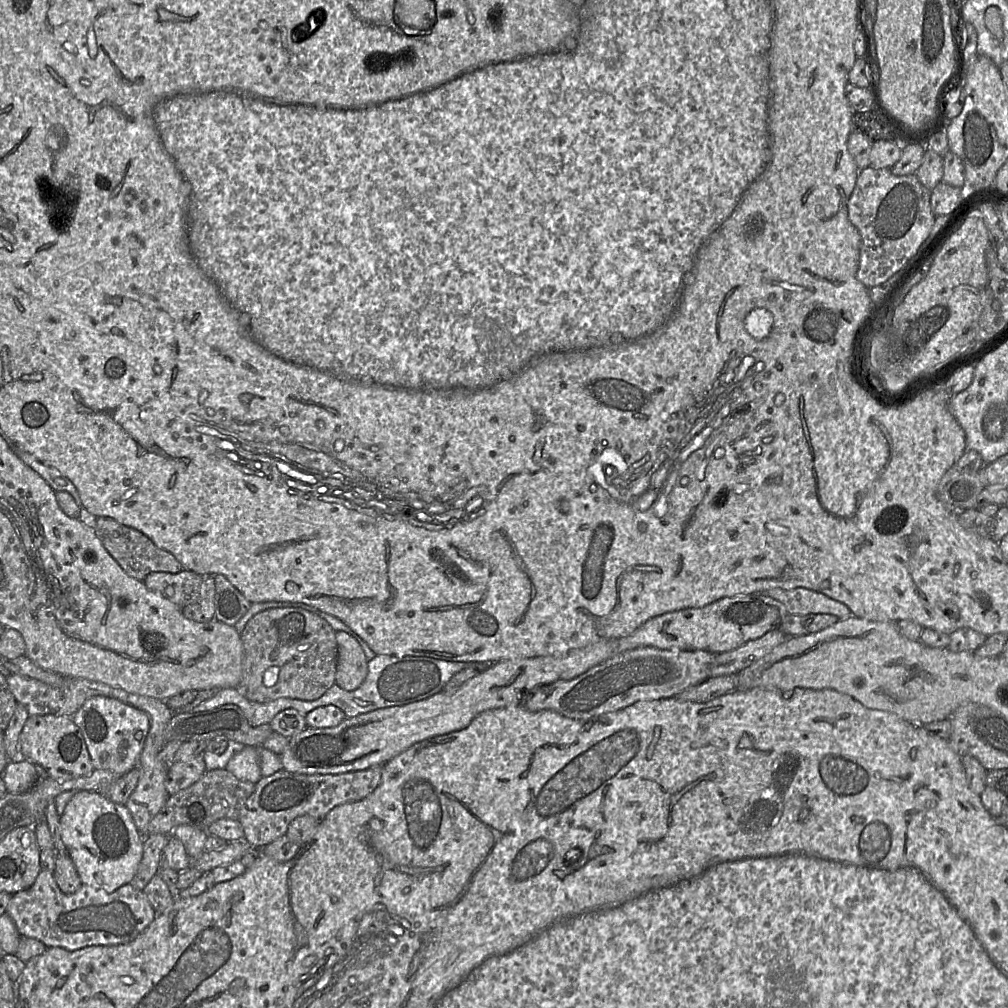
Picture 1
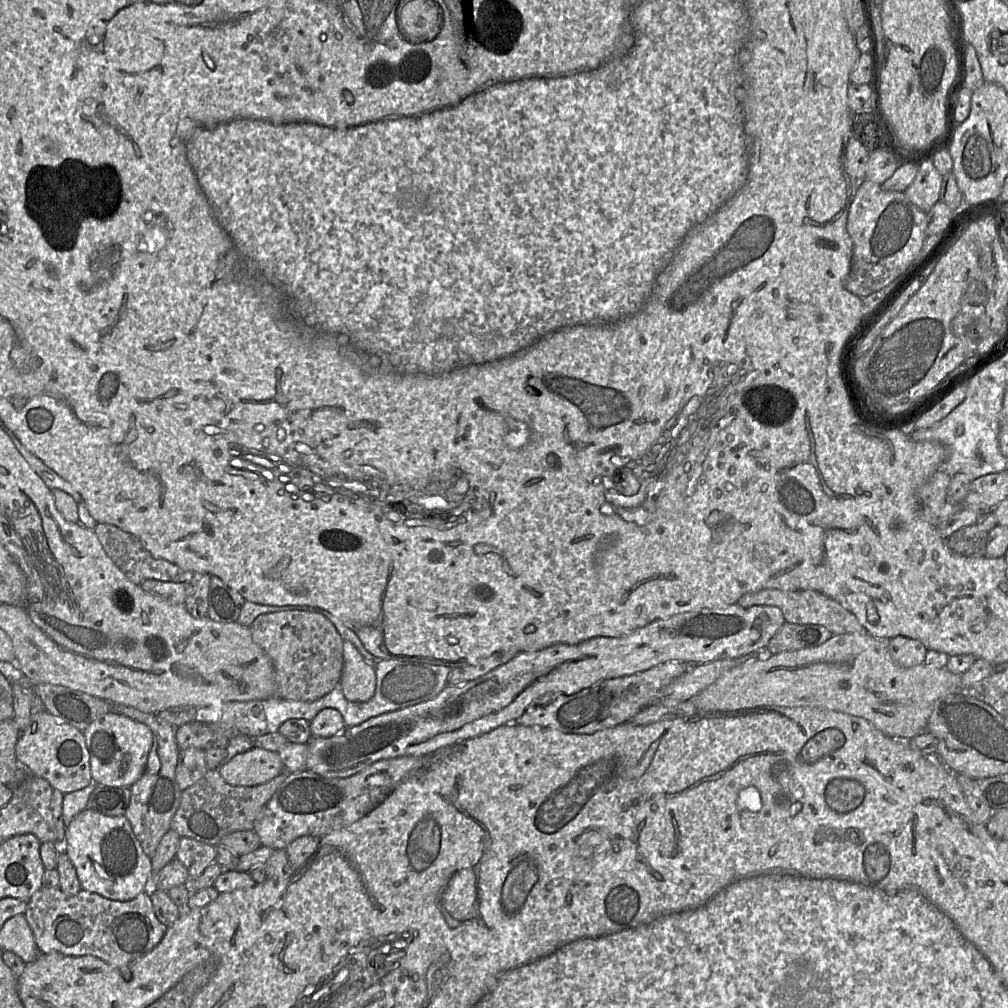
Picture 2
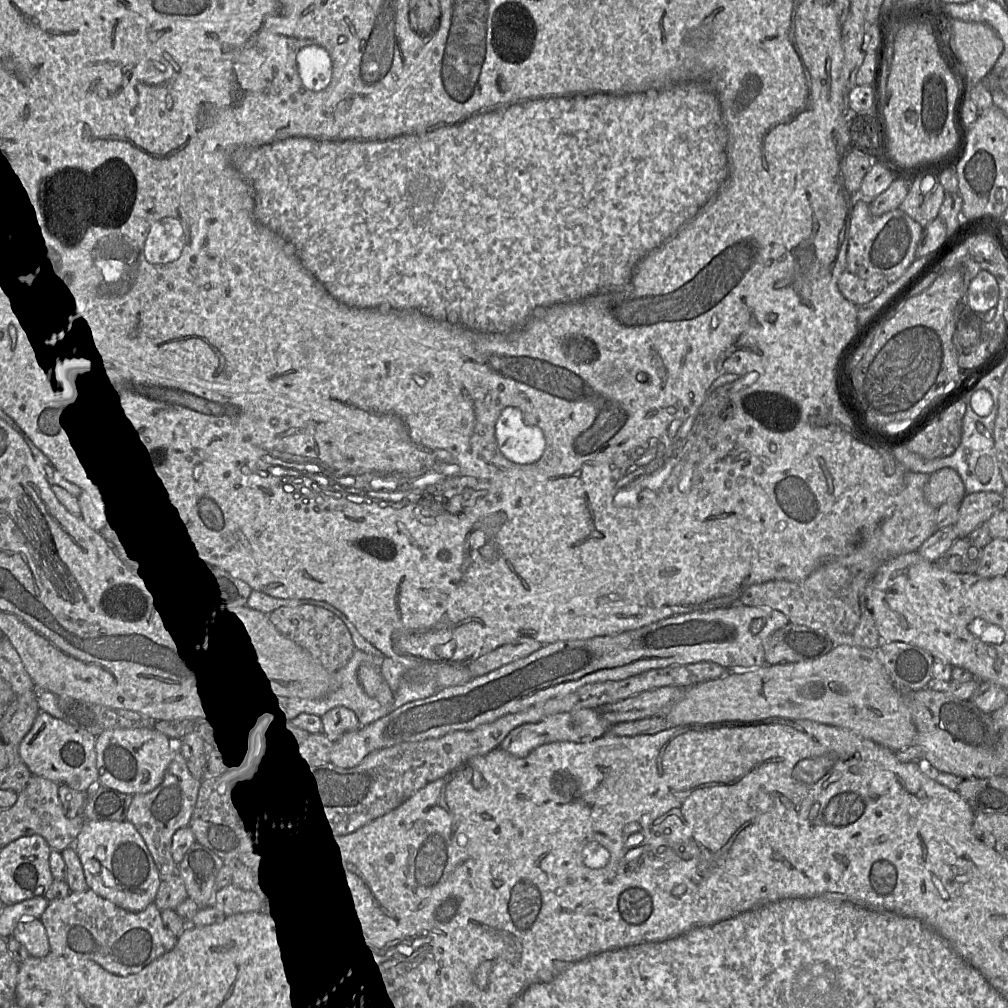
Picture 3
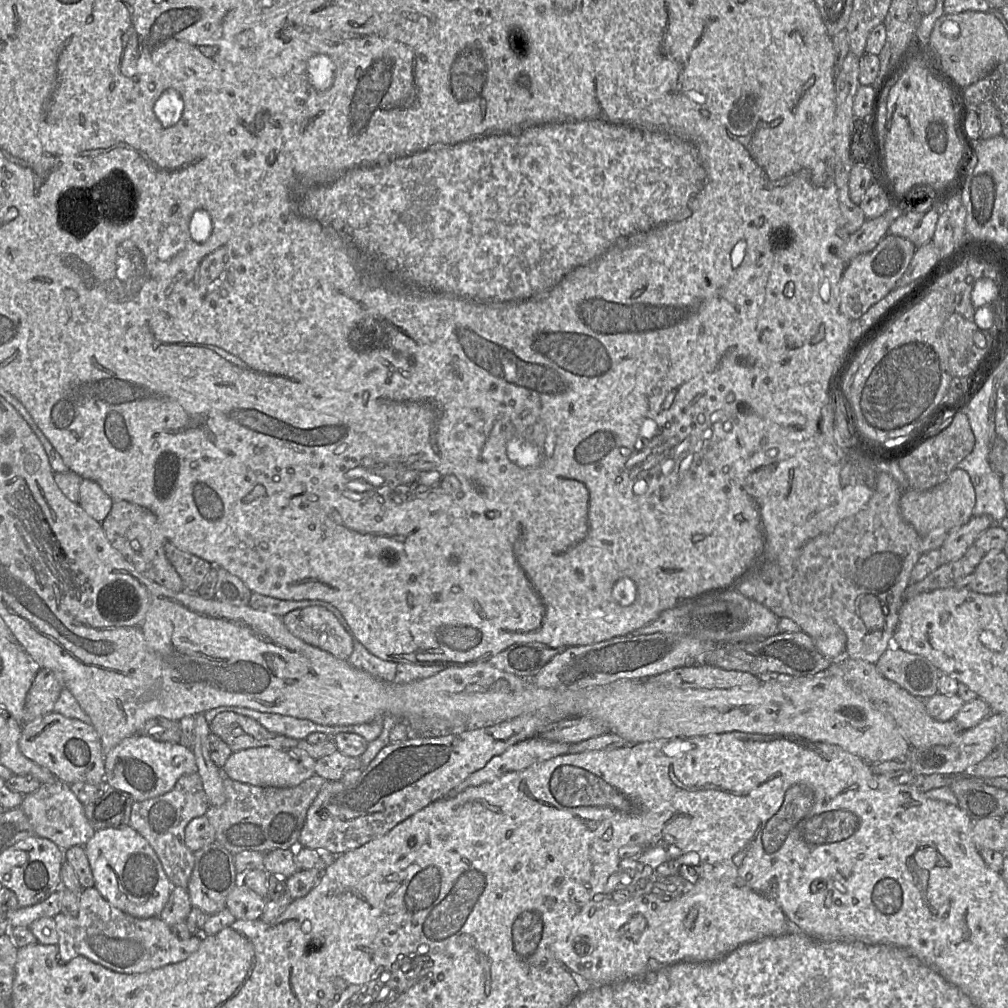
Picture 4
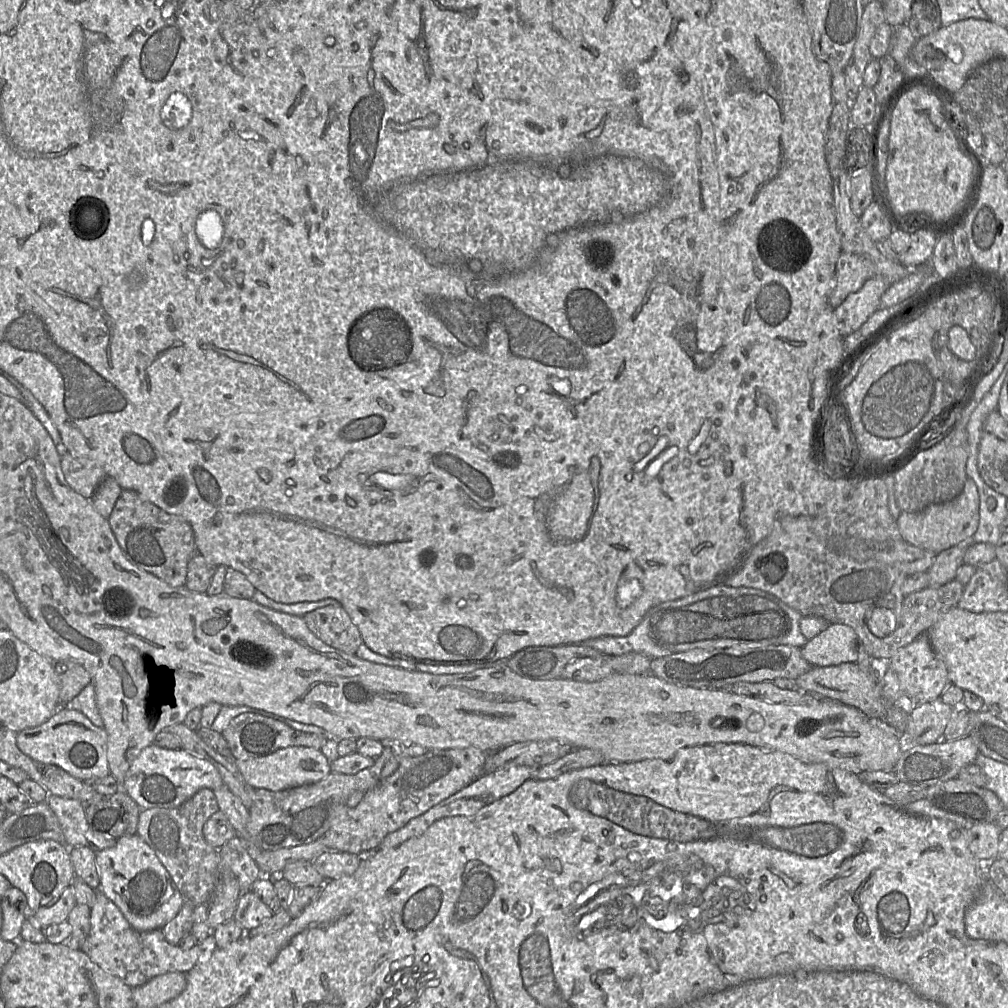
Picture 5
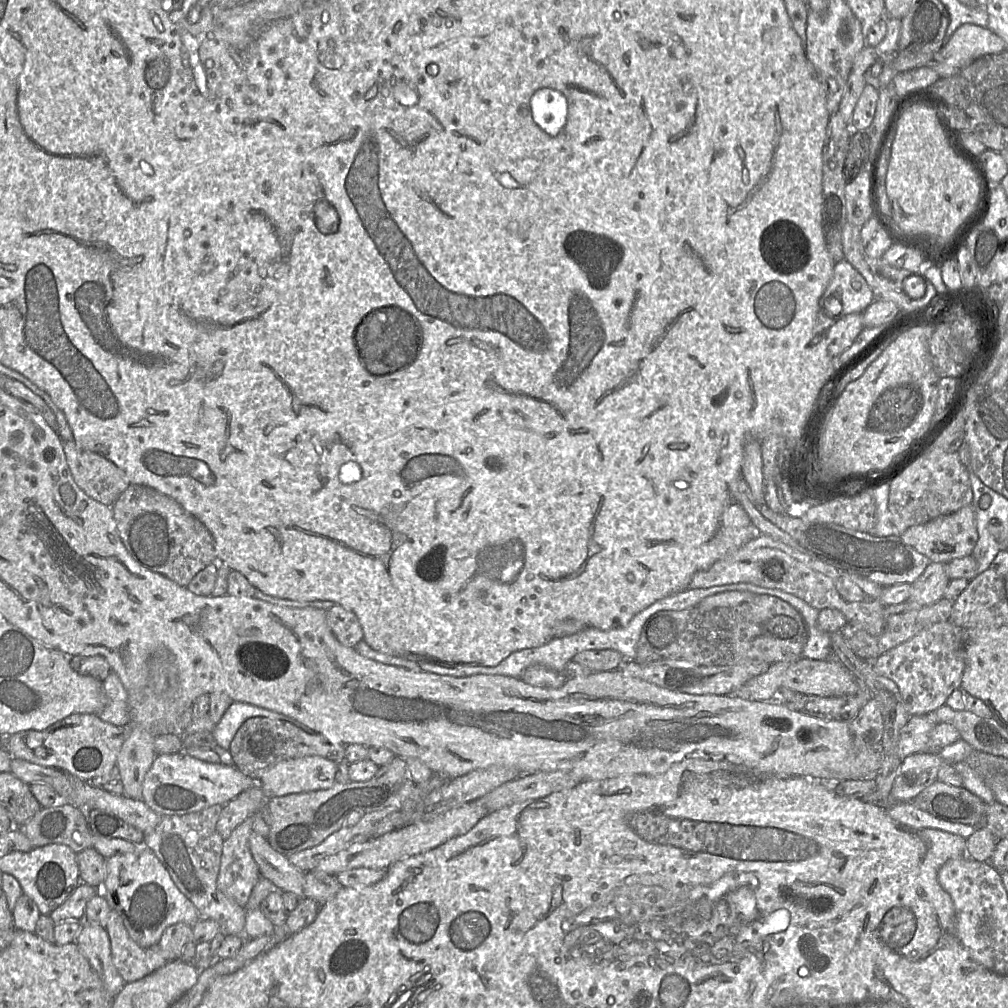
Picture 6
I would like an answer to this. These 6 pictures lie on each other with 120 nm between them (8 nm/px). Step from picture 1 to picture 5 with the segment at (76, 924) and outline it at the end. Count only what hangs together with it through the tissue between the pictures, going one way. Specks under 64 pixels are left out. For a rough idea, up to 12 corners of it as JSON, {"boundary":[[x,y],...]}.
{"boundary":[[96,889],[90,932],[79,949],[135,988],[186,973],[217,949],[214,936],[191,949],[161,929],[131,927]]}

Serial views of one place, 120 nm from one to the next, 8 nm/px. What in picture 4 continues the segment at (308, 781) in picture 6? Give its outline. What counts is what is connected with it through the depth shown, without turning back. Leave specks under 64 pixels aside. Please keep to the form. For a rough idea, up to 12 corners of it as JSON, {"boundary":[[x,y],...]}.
{"boundary":[[298,748],[233,752],[228,778],[262,787],[295,787],[316,760]]}

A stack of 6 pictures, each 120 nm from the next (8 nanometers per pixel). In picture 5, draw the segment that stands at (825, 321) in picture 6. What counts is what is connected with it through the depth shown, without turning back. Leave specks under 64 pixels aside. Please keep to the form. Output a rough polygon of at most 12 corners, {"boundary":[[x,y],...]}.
{"boundary":[[841,252],[830,306],[875,275],[871,261]]}

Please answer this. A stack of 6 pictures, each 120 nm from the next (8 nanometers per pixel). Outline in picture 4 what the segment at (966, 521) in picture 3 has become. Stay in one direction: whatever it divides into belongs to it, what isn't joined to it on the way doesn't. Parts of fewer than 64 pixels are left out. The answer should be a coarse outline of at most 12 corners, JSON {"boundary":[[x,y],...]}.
{"boundary":[[973,515],[948,532],[939,548],[943,564],[961,559],[993,524]]}

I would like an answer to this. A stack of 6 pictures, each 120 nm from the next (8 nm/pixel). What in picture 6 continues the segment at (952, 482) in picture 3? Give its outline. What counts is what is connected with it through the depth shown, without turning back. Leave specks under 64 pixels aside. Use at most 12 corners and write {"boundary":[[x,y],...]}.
{"boundary":[[970,504],[900,537],[931,562],[971,555],[978,539]]}

